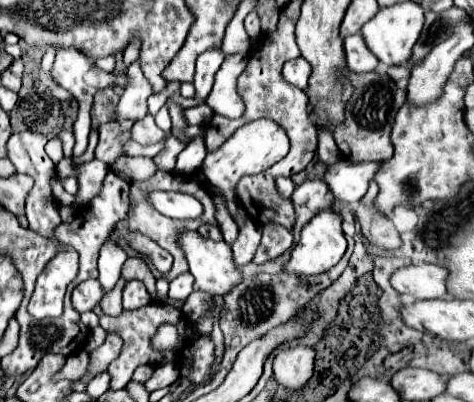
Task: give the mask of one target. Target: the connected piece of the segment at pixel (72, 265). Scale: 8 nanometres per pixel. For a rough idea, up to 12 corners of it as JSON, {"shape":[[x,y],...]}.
{"shape":[[61,244],[37,278],[27,306],[37,320],[63,314],[67,284],[77,276],[77,252]]}

